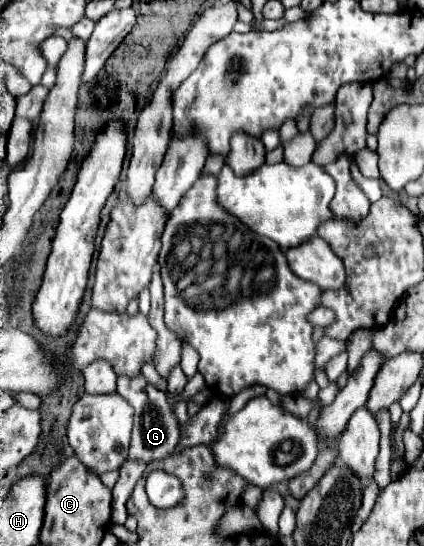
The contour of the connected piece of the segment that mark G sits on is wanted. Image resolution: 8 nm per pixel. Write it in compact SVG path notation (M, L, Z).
M144 375L138 377L118 377L118 389L116 389L132 407L134 407L134 427L132 427L132 441L128 449L128 459L134 461L160 461L168 455L172 455L180 443L180 425L172 411L172 405L168 403L168 397L158 391L152 383L144 379Z

